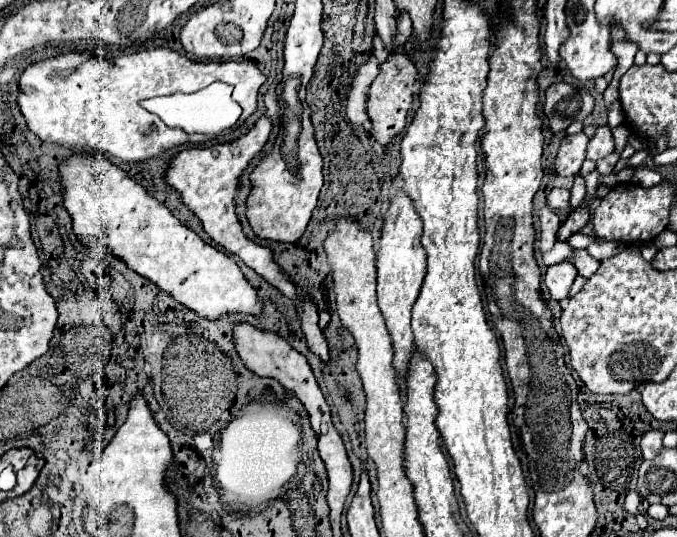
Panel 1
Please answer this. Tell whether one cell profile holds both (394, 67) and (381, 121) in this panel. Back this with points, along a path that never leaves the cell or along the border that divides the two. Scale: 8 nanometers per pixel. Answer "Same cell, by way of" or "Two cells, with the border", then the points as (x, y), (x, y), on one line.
Same cell, by way of (386, 94)

